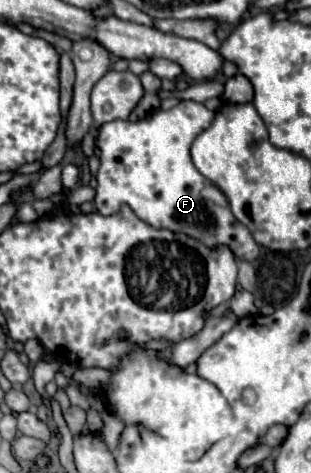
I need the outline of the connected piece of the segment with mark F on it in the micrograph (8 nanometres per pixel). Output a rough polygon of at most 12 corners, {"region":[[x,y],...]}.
{"region":[[196,101],[104,123],[94,205],[154,229],[260,247],[194,167]]}

